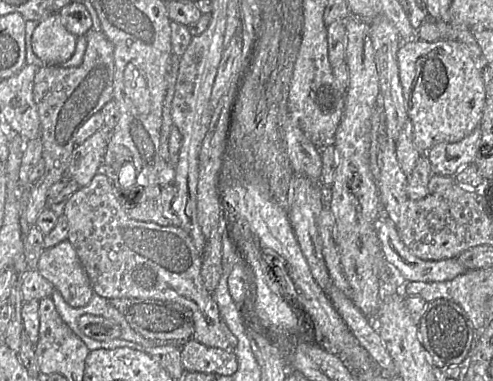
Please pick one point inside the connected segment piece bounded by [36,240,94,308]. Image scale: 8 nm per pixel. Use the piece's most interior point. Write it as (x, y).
(60, 265)

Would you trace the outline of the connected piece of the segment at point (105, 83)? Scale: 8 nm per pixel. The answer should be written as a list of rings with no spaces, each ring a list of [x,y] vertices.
[[[91,29],[84,38],[86,50],[78,66],[41,67],[34,76],[33,97],[41,126],[44,173],[35,185],[30,185],[31,196],[25,209],[25,220],[30,227],[35,226],[40,212],[49,206],[48,189],[67,171],[71,154],[77,146],[75,140],[77,132],[91,116],[100,112],[107,102],[113,100],[113,45],[102,30]]]

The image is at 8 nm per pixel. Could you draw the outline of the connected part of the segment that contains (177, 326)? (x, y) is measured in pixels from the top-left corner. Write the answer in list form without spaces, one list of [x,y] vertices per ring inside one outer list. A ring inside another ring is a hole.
[[[112,298],[110,303],[123,316],[128,327],[147,340],[182,342],[189,340],[194,333],[193,314],[179,303],[141,298]]]

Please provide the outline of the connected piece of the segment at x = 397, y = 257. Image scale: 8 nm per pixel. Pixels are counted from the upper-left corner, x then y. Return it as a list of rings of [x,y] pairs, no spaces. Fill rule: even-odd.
[[[381,205],[376,228],[386,263],[407,283],[447,281],[467,271],[456,258],[428,261],[415,256],[405,245],[396,224]]]

